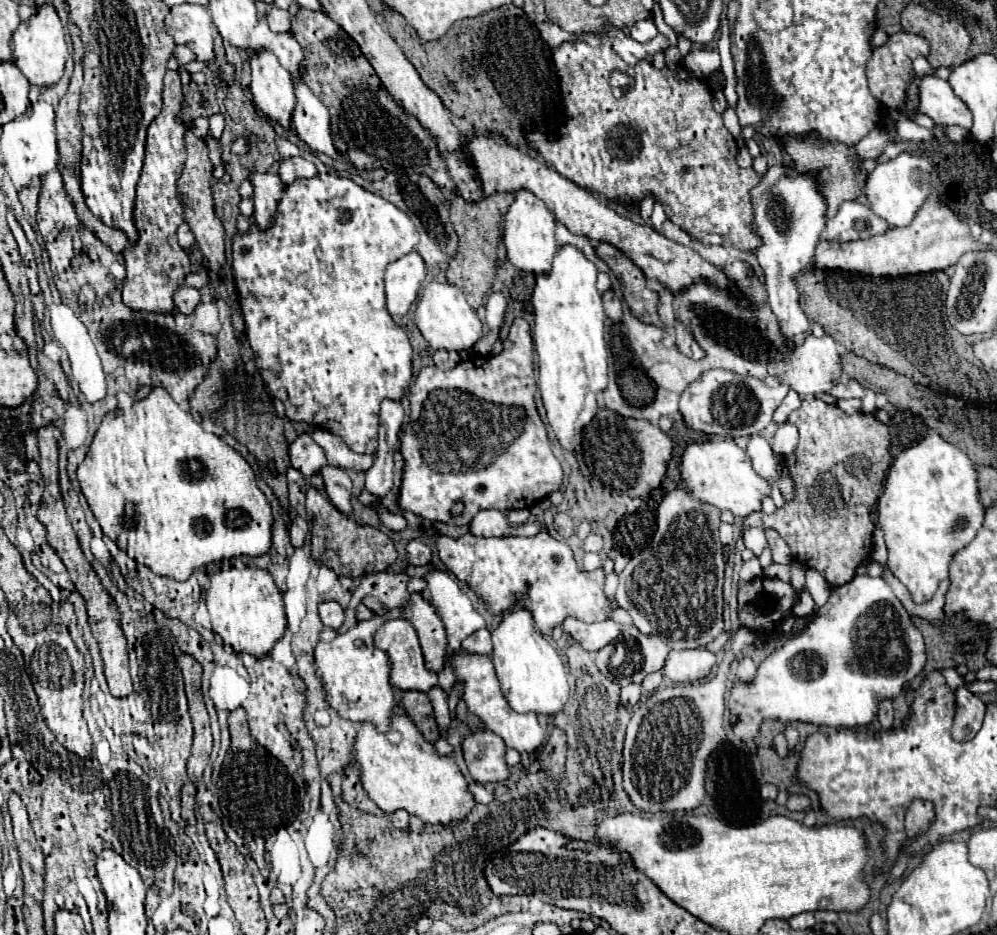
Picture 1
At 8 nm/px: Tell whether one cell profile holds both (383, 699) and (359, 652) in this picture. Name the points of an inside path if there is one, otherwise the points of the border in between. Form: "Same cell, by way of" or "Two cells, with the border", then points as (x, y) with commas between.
Same cell, by way of (370, 676)

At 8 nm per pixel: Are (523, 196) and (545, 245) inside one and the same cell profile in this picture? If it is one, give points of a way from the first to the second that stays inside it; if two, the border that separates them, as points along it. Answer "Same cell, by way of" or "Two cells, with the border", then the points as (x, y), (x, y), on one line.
Same cell, by way of (523, 207), (533, 243)

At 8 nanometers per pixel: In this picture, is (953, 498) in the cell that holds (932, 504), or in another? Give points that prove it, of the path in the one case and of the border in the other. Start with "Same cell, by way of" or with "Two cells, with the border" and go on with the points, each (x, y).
Same cell, by way of (943, 503)

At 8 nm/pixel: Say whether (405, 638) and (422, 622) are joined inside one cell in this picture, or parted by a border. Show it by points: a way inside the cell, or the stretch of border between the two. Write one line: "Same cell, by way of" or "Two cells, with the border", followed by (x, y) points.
Two cells, with the border (402, 617), (405, 618), (405, 620), (411, 622), (413, 628), (415, 628), (416, 630), (422, 648), (425, 666), (431, 672), (438, 673)

